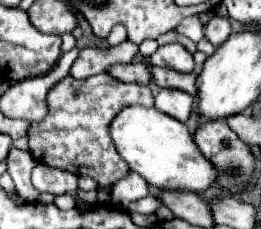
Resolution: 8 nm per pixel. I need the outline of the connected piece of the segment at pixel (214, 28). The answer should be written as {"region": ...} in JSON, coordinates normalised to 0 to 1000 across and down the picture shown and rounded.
{"region":[[[816,70],[785,114],[785,166],[801,166],[816,201],[847,201],[877,166],[877,148],[885,148],[885,105],[870,79]]]}

